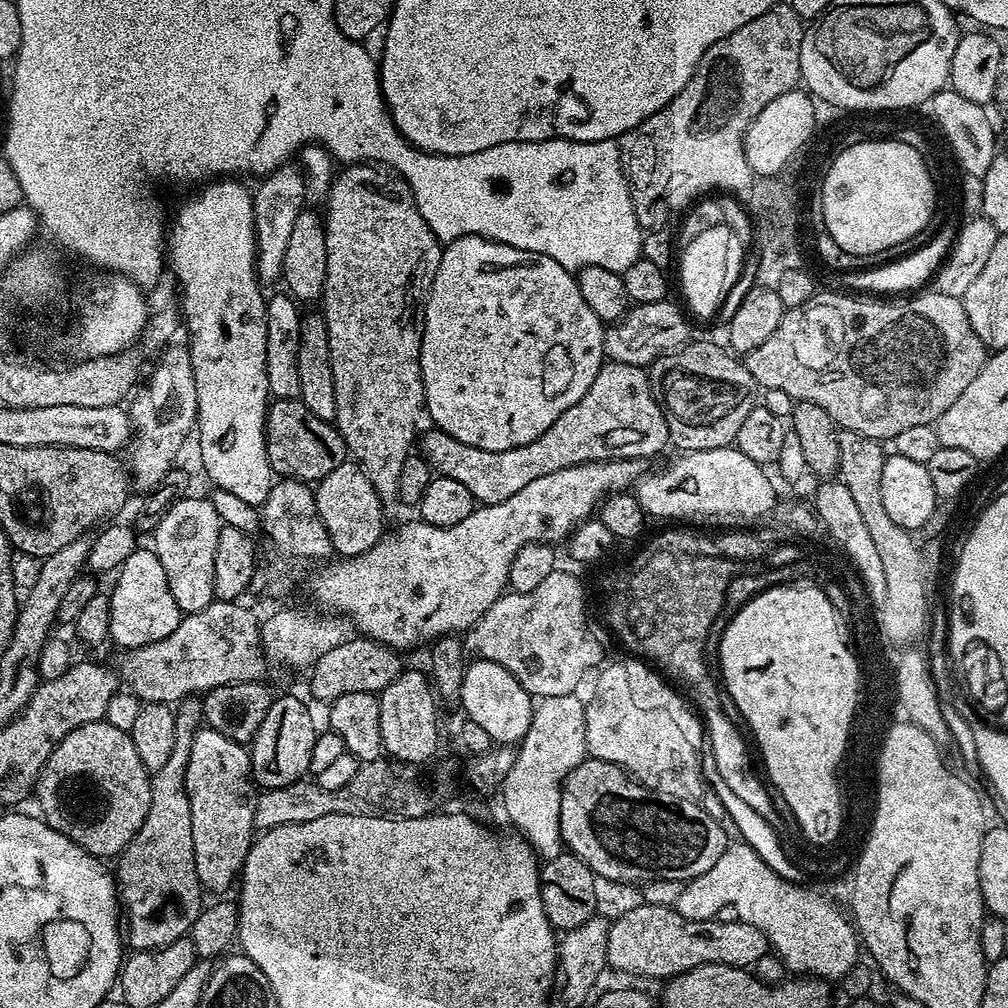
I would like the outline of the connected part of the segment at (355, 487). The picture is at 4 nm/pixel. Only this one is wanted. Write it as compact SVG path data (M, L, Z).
M345 462L338 470L330 470L314 488L320 521L330 534L333 553L337 557L357 556L380 541L386 531L384 512L386 505L378 498L378 490L370 486L370 478L355 462Z

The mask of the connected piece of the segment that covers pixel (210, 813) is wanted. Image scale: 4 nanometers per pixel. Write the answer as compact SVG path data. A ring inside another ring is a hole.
M201 727L196 733L194 744L190 746L190 766L186 766L186 790L190 798L190 822L194 826L194 866L198 870L201 885L207 891L209 888L212 892L220 892L216 894L227 893L224 891L231 884L233 887L238 873L244 867L244 859L252 849L258 792L251 774L252 757L245 745L226 738L226 734L218 734L218 730Z

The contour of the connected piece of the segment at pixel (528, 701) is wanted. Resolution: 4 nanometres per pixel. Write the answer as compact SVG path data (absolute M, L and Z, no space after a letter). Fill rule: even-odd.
M473 659L464 669L459 707L464 708L463 715L478 722L497 745L516 746L530 729L534 697L510 670L498 666L498 662Z

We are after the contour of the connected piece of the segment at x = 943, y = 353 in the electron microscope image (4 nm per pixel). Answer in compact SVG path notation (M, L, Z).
M920 290L915 294L896 294L891 298L880 298L878 322L864 324L864 346L858 348L858 364L854 366L850 376L844 378L846 382L824 384L826 386L826 388L822 386L824 392L820 392L820 386L818 386L816 404L822 410L826 410L826 414L830 414L830 418L836 423L837 429L862 434L871 440L890 442L895 436L902 434L902 430L907 430L913 426L935 425L936 420L942 418L942 414L946 414L946 410L950 410L954 398L958 398L958 394L962 394L962 390L966 390L966 386L970 386L970 382L974 382L974 378L978 378L978 370L982 370L982 366L988 361L990 352L982 342L982 338L978 338L978 334L974 334L974 326L970 326L970 318L966 318L963 299L950 298L950 294L942 294L935 290L926 291L928 290Z

